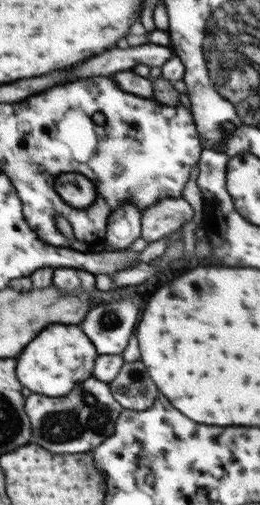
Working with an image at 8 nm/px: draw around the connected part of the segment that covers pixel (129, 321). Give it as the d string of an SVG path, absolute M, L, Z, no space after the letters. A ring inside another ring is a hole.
M125 297L91 309L81 329L93 341L99 355L119 355L135 331L137 315L137 299Z

